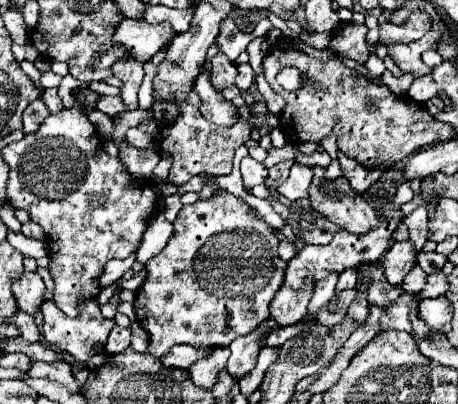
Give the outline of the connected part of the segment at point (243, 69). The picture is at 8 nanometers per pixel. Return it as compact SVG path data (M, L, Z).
M242 63L238 65L238 77L236 77L236 85L240 89L250 89L254 83L254 71L250 67L250 63Z

